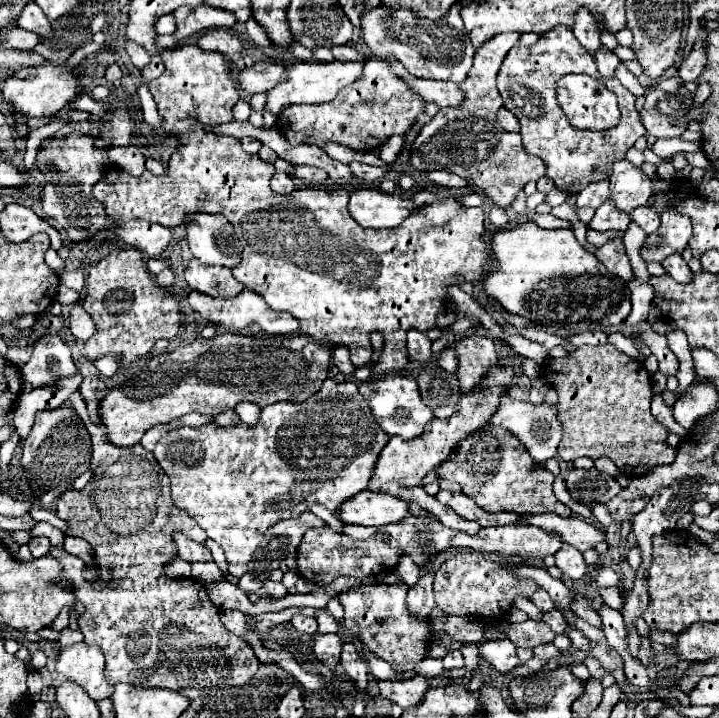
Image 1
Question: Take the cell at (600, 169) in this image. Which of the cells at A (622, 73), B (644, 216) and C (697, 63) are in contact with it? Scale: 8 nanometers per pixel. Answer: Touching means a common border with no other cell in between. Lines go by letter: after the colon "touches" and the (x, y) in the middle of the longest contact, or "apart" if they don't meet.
A: touches (625, 86)
B: apart
C: apart

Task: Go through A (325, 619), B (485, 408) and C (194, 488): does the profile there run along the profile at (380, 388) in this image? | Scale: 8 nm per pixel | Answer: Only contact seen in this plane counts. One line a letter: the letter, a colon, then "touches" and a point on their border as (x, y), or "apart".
A: apart
B: touches (415, 436)
C: touches (371, 412)

